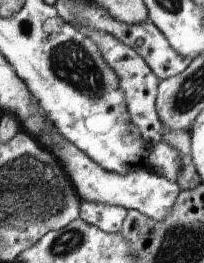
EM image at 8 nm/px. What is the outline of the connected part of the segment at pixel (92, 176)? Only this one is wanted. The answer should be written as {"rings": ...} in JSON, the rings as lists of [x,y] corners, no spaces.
{"rings":[[[56,132],[53,137],[53,143],[48,142],[44,145],[40,141],[40,144],[45,149],[52,150],[54,155],[61,159],[61,164],[66,166],[70,179],[73,179],[73,186],[83,202],[100,202],[106,205],[122,206],[127,210],[138,210],[159,222],[169,214],[170,210],[174,209],[178,194],[181,192],[176,181],[172,182],[163,175],[158,175],[156,171],[150,173],[144,169],[125,174],[108,171],[60,132]]]}

